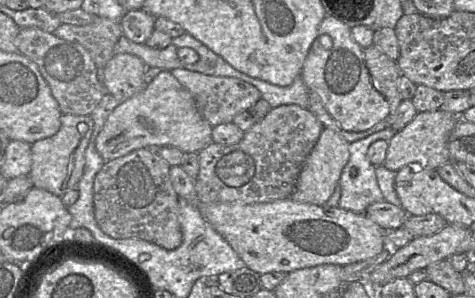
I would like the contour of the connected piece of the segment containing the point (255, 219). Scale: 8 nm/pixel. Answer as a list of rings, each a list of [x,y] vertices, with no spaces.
[[[181,166],[170,167],[170,178],[177,195],[195,205],[203,217],[244,261],[246,267],[259,274],[268,272],[290,273],[324,264],[345,266],[375,257],[386,249],[386,231],[365,214],[358,214],[340,207],[299,203],[290,197],[265,203],[207,204],[199,201],[194,180]]]

